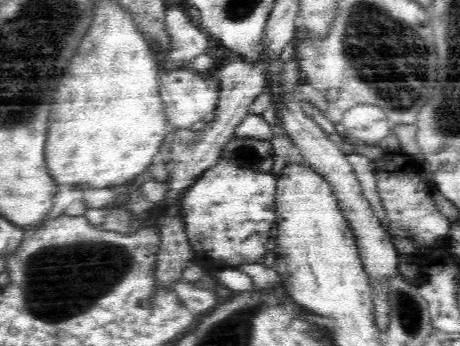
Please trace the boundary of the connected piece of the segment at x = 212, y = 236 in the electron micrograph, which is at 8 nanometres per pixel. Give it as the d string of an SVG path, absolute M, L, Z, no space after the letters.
M231 161L218 162L207 169L179 201L185 233L194 254L207 255L215 261L225 261L229 266L259 262L265 256L265 244L271 237L271 227L276 223L277 183L278 179L271 172L259 173L257 168L235 165Z

